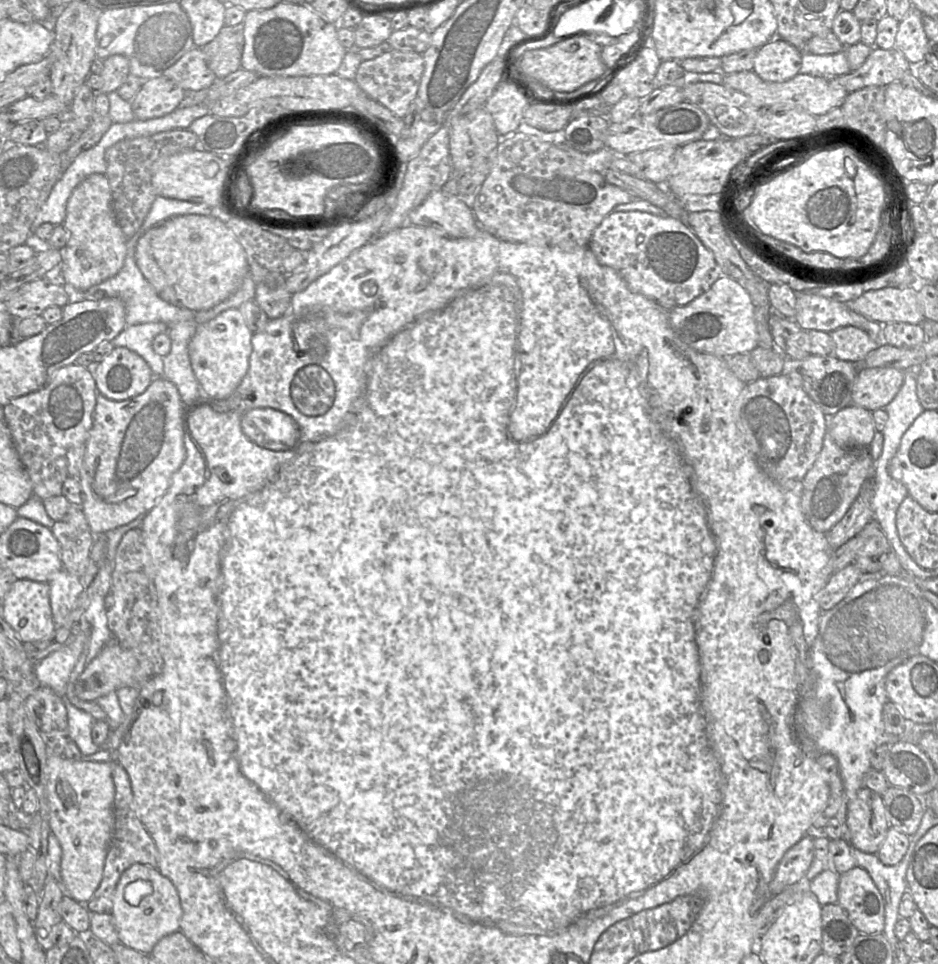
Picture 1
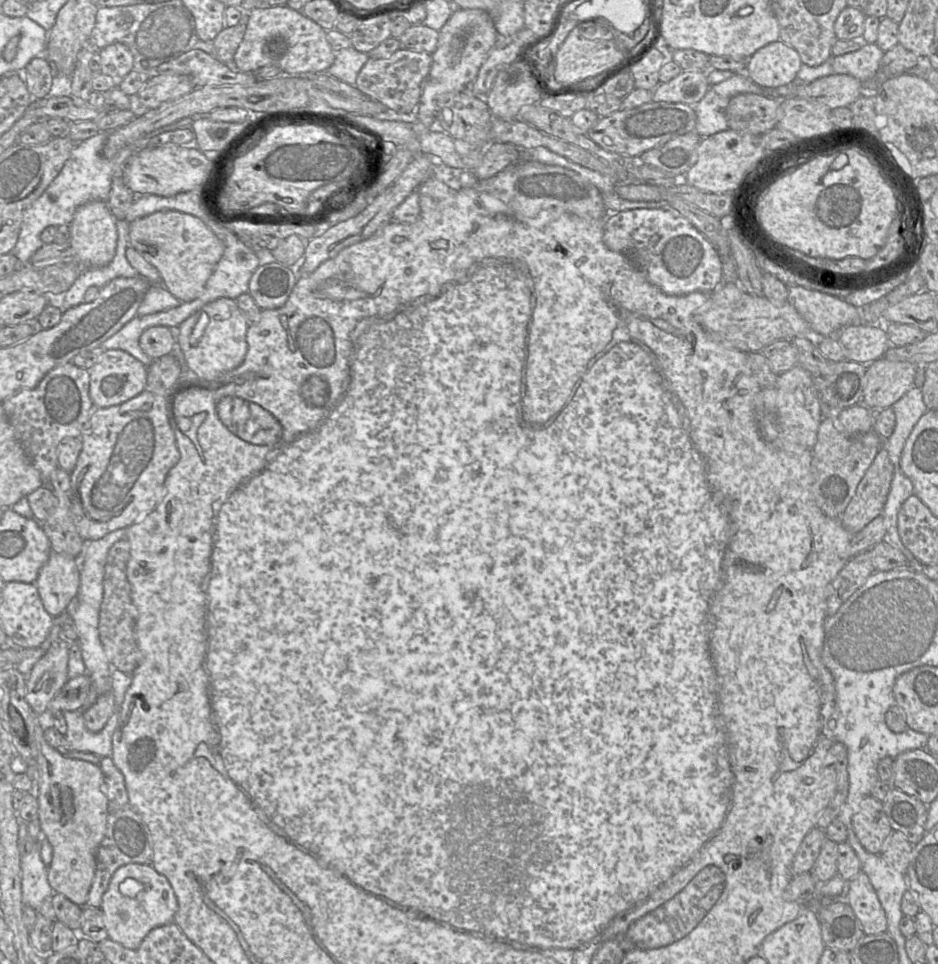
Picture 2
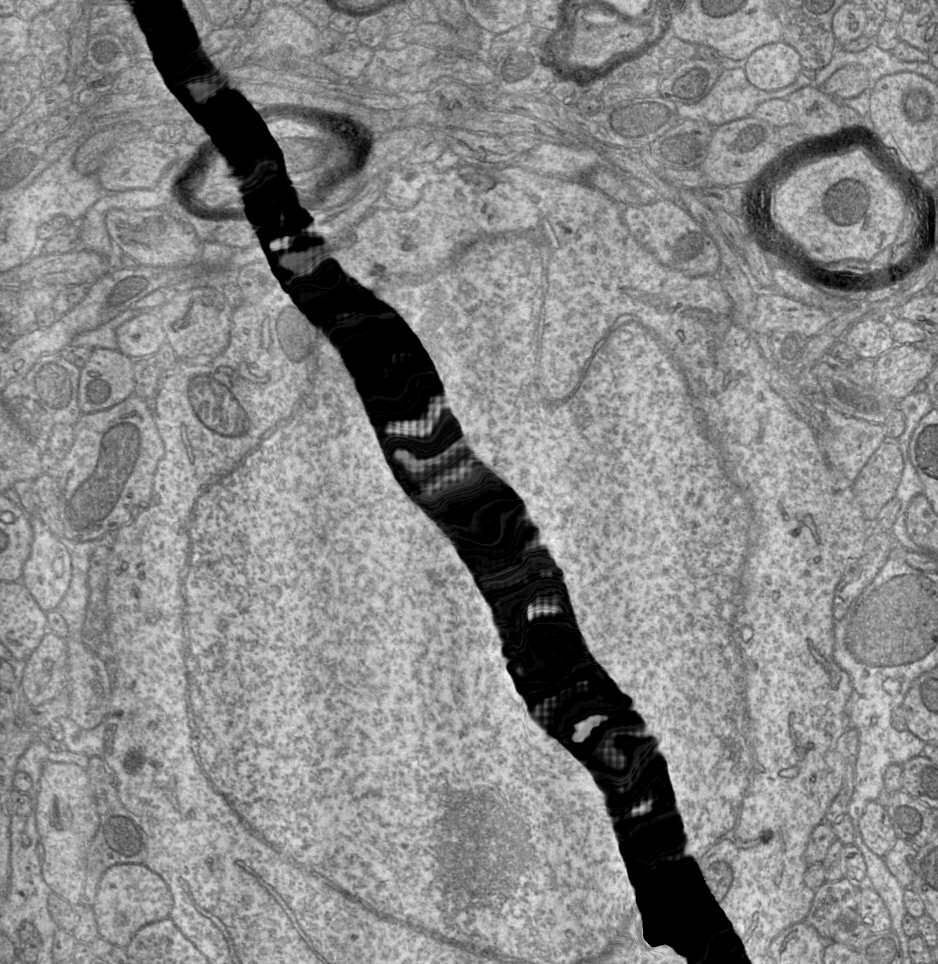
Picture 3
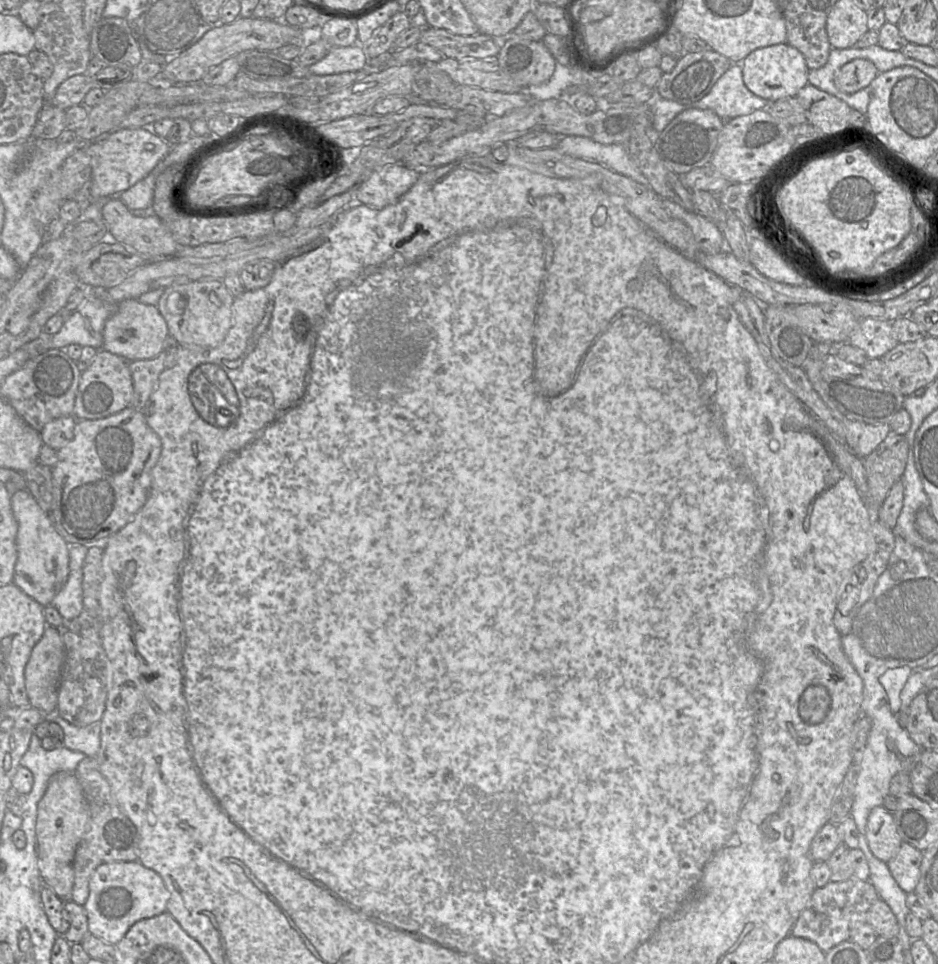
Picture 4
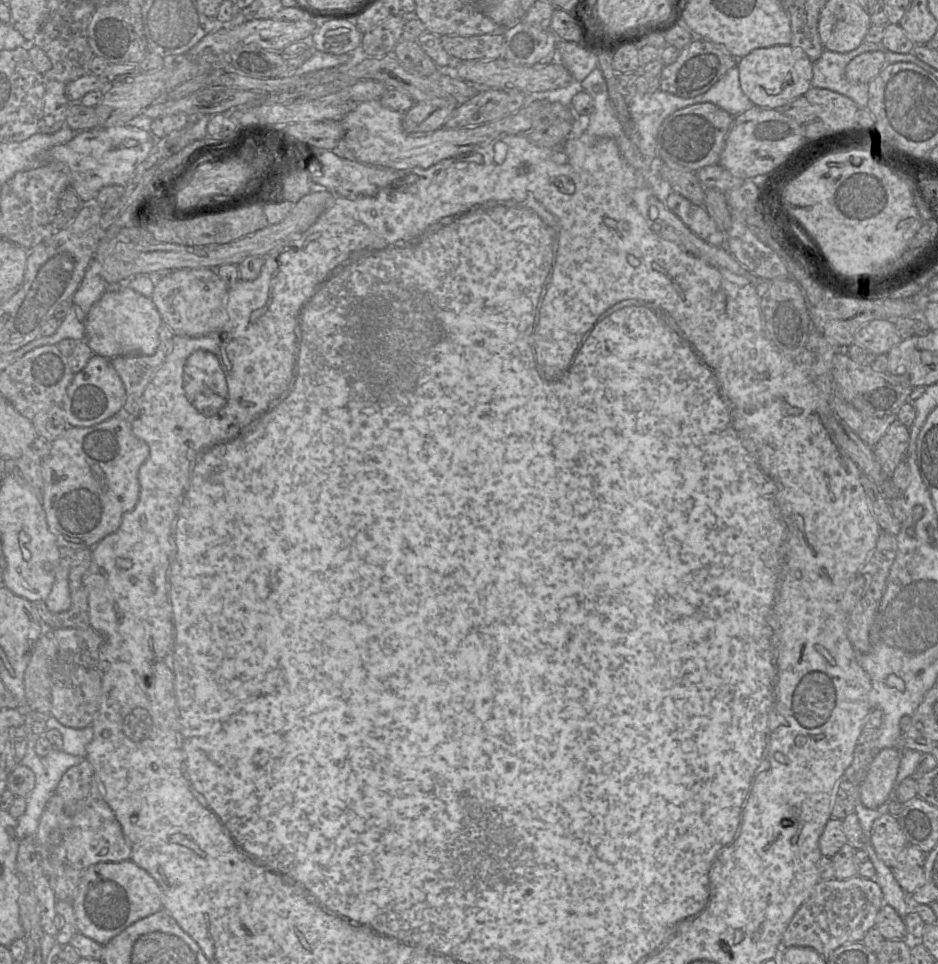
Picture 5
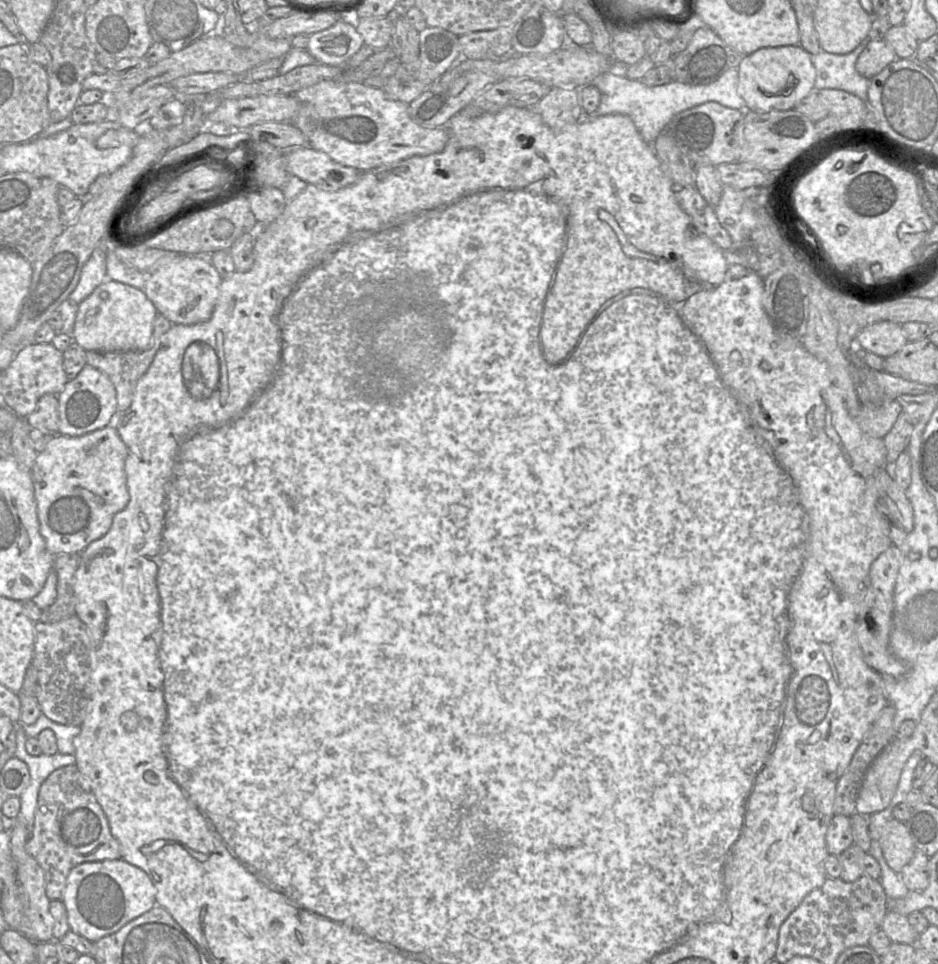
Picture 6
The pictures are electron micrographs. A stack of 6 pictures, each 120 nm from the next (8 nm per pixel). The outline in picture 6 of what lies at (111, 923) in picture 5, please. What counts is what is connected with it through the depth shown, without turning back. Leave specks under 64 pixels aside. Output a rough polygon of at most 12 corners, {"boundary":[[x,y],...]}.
{"boundary":[[121,858],[72,868],[61,901],[91,942],[157,904]]}

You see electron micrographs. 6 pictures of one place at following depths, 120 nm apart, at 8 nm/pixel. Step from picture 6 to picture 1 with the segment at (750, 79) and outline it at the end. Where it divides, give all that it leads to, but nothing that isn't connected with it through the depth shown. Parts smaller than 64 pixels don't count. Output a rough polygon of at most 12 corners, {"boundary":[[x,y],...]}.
{"boundary":[[776,36],[757,49],[752,70],[783,82],[800,72],[795,46]]}

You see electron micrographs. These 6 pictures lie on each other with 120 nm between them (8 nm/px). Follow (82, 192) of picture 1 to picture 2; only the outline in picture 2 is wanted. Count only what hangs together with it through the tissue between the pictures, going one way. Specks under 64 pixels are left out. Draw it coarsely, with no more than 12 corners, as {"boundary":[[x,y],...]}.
{"boundary":[[106,202],[79,206],[70,244],[83,267],[103,267],[117,247]]}

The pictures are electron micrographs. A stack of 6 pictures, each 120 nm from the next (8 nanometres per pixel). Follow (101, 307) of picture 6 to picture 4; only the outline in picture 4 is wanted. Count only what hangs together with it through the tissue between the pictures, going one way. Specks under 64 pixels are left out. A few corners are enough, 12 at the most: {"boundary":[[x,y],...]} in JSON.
{"boundary":[[118,303],[102,349],[129,362],[153,359],[168,336],[156,305]]}

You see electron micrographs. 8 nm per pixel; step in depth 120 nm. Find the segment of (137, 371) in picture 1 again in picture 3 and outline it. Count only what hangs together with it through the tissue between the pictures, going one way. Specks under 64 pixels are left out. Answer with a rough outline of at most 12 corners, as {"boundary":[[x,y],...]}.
{"boundary":[[95,348],[81,369],[82,414],[135,395],[134,360]]}

